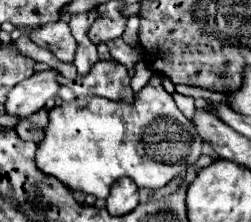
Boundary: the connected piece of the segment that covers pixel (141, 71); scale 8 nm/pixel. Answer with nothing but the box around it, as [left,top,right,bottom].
[130,64,153,92]

